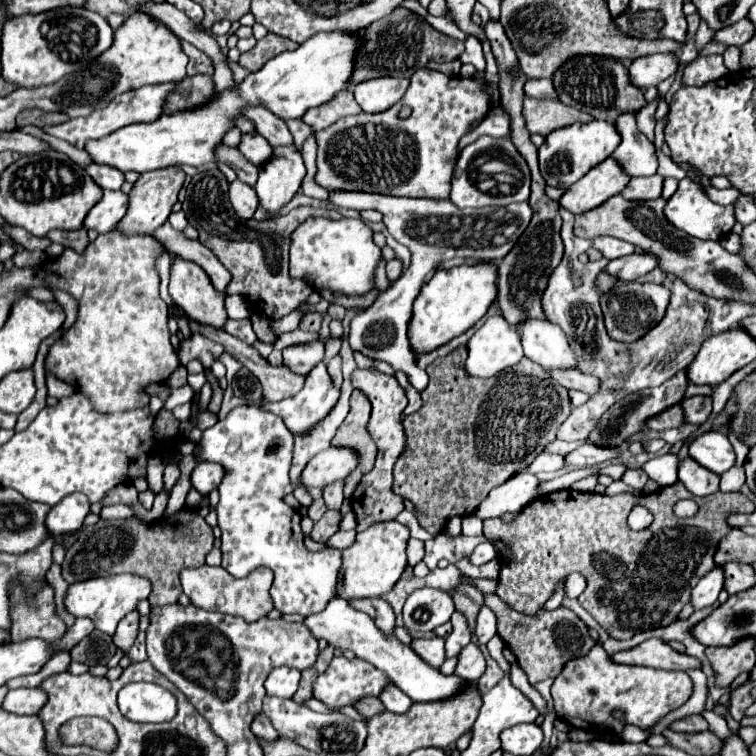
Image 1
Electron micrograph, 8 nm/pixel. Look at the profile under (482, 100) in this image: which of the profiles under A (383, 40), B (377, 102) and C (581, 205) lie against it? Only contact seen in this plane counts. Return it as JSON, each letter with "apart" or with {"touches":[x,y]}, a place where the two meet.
{"A":{"touches":[415,71]},"B":{"touches":[392,105]},"C":"apart"}

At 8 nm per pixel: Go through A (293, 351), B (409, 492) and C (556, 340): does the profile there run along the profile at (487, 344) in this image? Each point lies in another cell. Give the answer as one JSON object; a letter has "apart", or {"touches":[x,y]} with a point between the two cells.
{"A":"apart","B":{"touches":[492,375]},"C":{"touches":[519,339]}}

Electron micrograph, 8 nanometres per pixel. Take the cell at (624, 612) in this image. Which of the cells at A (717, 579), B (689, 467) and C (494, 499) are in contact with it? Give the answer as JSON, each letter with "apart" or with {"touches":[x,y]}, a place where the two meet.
{"A":{"touches":[698,581]},"B":{"touches":[692,493]},"C":{"touches":[529,502]}}

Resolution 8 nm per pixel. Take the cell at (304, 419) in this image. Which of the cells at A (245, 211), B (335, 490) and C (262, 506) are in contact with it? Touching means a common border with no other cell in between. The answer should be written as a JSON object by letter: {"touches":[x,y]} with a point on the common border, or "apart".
{"A":"apart","B":"apart","C":{"touches":[280,416]}}

